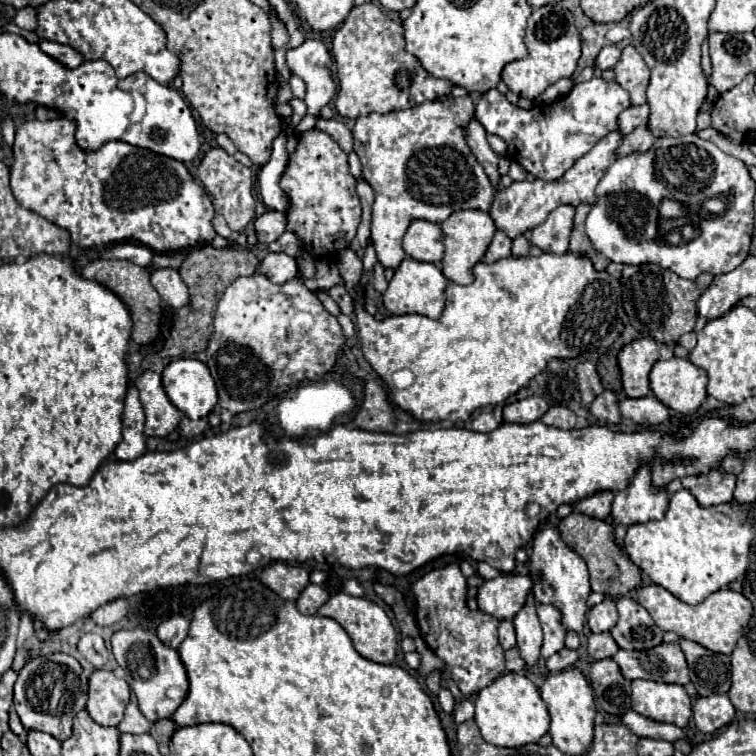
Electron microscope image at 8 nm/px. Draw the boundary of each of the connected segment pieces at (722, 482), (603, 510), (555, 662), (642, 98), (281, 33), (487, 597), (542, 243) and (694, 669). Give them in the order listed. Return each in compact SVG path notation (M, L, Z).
M718 466L706 474L674 478L666 486L666 490L668 494L674 494L686 488L696 496L700 506L714 506L714 504L734 502L734 484L736 484L736 474L726 472L722 466Z
M602 490L602 492L596 492L580 502L574 504L574 510L582 512L582 514L588 514L592 518L600 518L600 520L606 520L610 516L610 508L612 508L612 500L614 500L614 492L610 490Z
M562 648L560 652L556 652L554 656L550 656L550 658L546 660L546 668L548 668L550 672L560 672L560 670L564 670L564 668L572 666L572 664L574 664L574 662L578 662L578 660L580 660L578 650Z
M626 46L622 50L622 58L614 66L616 82L630 92L630 100L634 106L646 104L646 88L650 82L650 70L644 58L634 50L634 46Z
M272 20L272 46L274 46L274 50L278 50L278 48L282 48L282 46L286 46L288 44L288 32L286 32L286 28L284 28L284 24L282 24L282 20Z
M500 574L478 588L478 606L498 620L512 620L526 604L534 586L536 580L530 574Z
M558 206L546 222L538 224L530 232L530 242L538 246L542 252L556 252L562 254L568 250L570 232L574 224L574 206Z
M680 640L680 648L690 668L690 680L698 696L728 694L730 690L730 656L716 654L696 642Z

